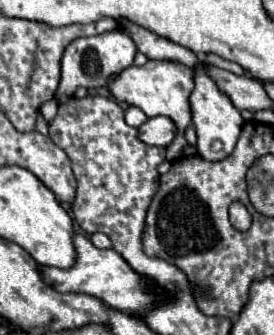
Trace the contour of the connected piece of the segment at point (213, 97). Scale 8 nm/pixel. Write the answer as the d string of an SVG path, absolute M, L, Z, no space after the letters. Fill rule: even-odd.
M204 63L196 65L194 81L196 81L196 87L190 95L190 103L192 103L192 121L194 121L194 127L196 127L196 133L198 133L196 149L198 149L198 155L204 157L206 161L220 161L220 159L224 159L226 155L230 155L234 151L238 135L240 135L242 125L244 125L244 119L242 119L240 111L232 105L230 97L226 93L222 93L218 89L216 81L206 73ZM214 141L222 143L220 151L212 151Z

